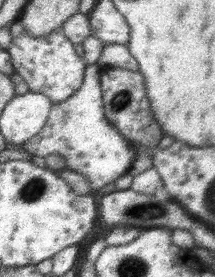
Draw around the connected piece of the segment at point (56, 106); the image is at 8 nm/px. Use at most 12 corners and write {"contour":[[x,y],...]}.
{"contour":[[100,70],[53,103],[22,151],[60,154],[91,192],[126,175],[134,148],[105,118]]}

